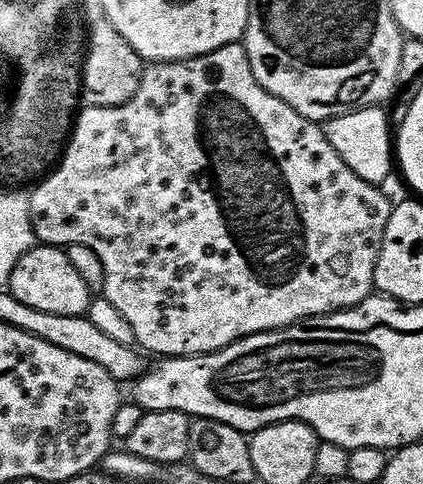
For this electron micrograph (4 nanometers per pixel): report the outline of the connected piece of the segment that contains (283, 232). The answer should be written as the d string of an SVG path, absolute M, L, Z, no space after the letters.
M242 42L221 45L209 53L201 53L197 57L189 57L188 59L148 62L139 75L137 89L127 101L112 107L84 106L78 112L71 128L71 134L62 148L61 158L46 172L46 175L47 179L40 178L34 184L36 187L29 191L27 201L31 214L31 228L35 231L36 240L43 245L66 245L68 243L89 245L89 249L93 249L93 253L97 253L97 257L101 257L101 265L105 265L105 281L101 288L102 298L107 299L109 305L113 305L113 309L117 309L117 313L121 313L121 317L125 317L125 321L129 321L129 329L133 329L135 343L144 352L146 352L145 350L152 351L155 357L208 355L210 351L221 349L246 335L252 335L258 331L275 331L278 327L288 327L289 324L309 319L312 315L327 315L331 311L341 311L344 307L357 305L362 299L366 299L368 295L372 294L375 286L373 269L377 265L377 253L381 249L381 237L385 233L385 221L389 221L389 213L393 206L392 200L387 200L387 195L383 192L384 188L382 186L357 177L357 173L353 173L353 169L349 169L349 165L345 165L345 161L341 161L337 149L333 149L333 145L329 145L327 132L320 124L301 117L301 113L297 113L297 109L285 105L285 101L281 101L281 97L273 97L273 93L269 93L269 89L262 87L257 81L257 77L253 77L253 69L249 69L249 57L245 53Z

